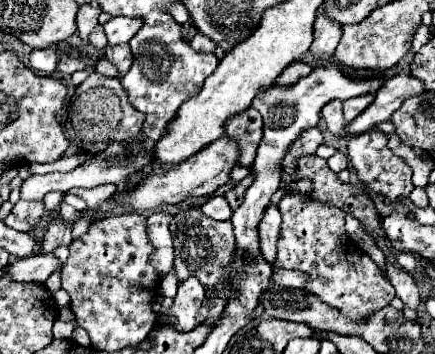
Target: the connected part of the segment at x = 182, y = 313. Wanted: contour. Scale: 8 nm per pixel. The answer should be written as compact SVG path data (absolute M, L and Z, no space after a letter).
M189 277L187 281L183 281L173 299L173 307L171 307L171 315L169 315L171 327L181 333L193 331L193 327L199 325L197 313L201 309L203 299L205 299L205 289L201 287L199 279Z

